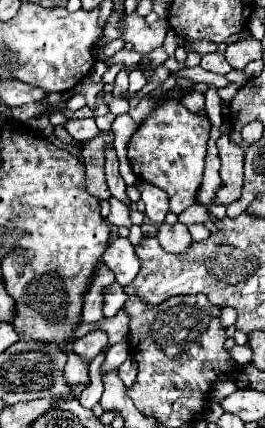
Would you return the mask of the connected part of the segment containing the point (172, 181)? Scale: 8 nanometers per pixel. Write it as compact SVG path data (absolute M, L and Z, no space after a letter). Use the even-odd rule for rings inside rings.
M170 99L150 113L128 143L128 159L136 177L164 189L170 199L170 211L176 215L196 203L196 191L204 173L204 147L208 137L210 121L204 115L190 113L180 101Z

